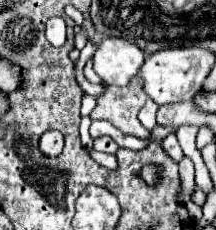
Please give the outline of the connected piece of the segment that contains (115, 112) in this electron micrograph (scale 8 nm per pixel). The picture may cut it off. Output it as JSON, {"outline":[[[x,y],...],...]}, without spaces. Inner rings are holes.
{"outline":[[[136,75],[136,79],[132,79],[126,87],[108,87],[106,93],[98,97],[98,105],[90,117],[110,121],[122,133],[148,141],[152,131],[148,131],[136,117],[146,99],[148,95],[144,95],[140,75]]]}

